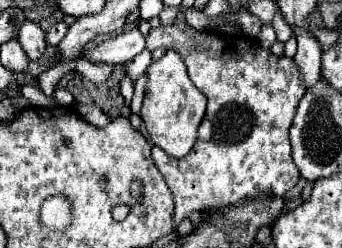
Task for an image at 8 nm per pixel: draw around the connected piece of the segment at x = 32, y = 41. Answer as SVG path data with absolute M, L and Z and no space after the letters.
M26 20L20 30L18 30L18 42L22 44L24 52L28 54L30 60L38 60L46 48L46 40L44 40L44 30L36 24Z

